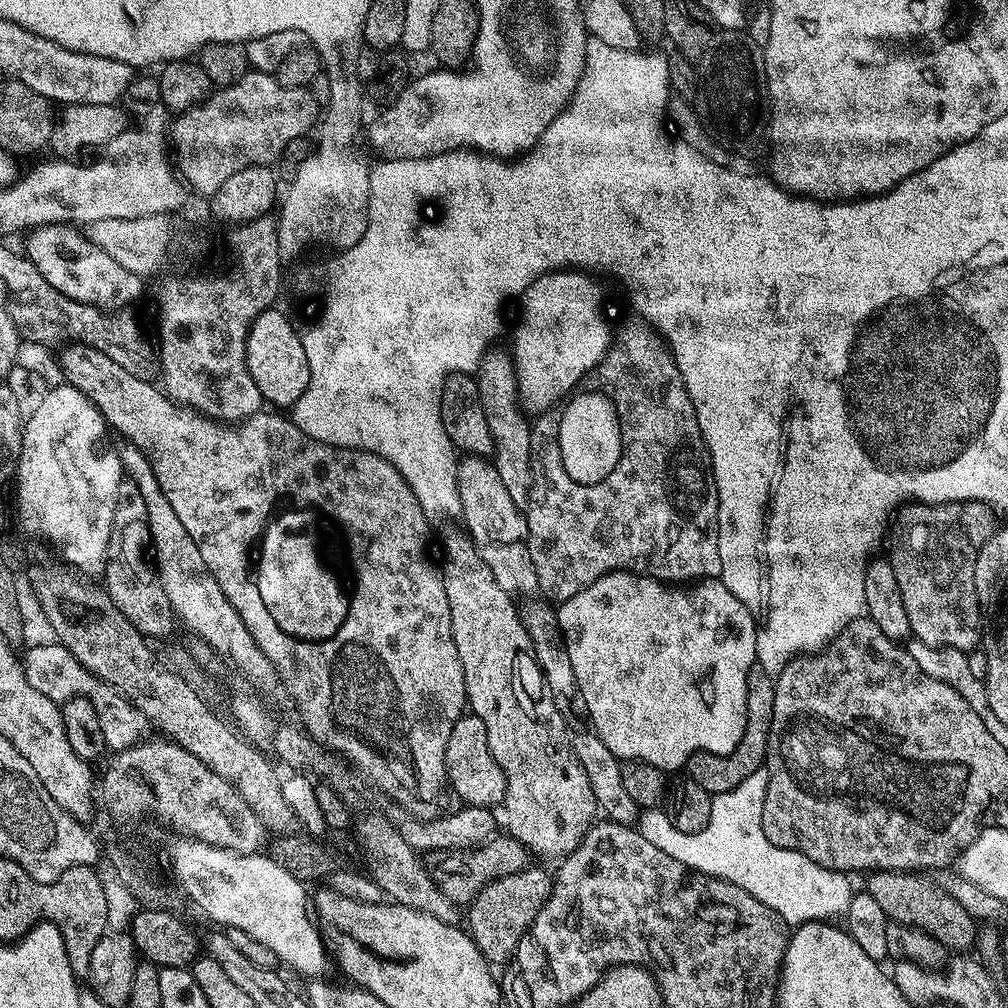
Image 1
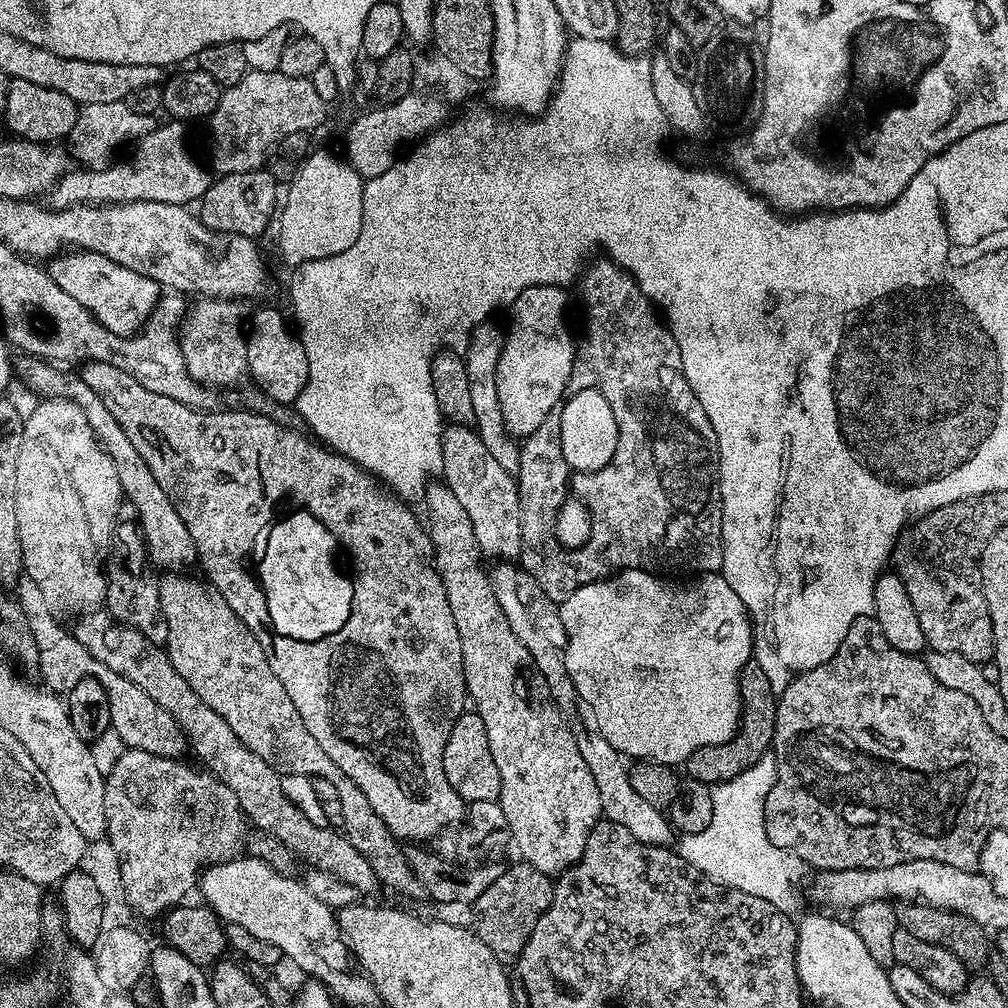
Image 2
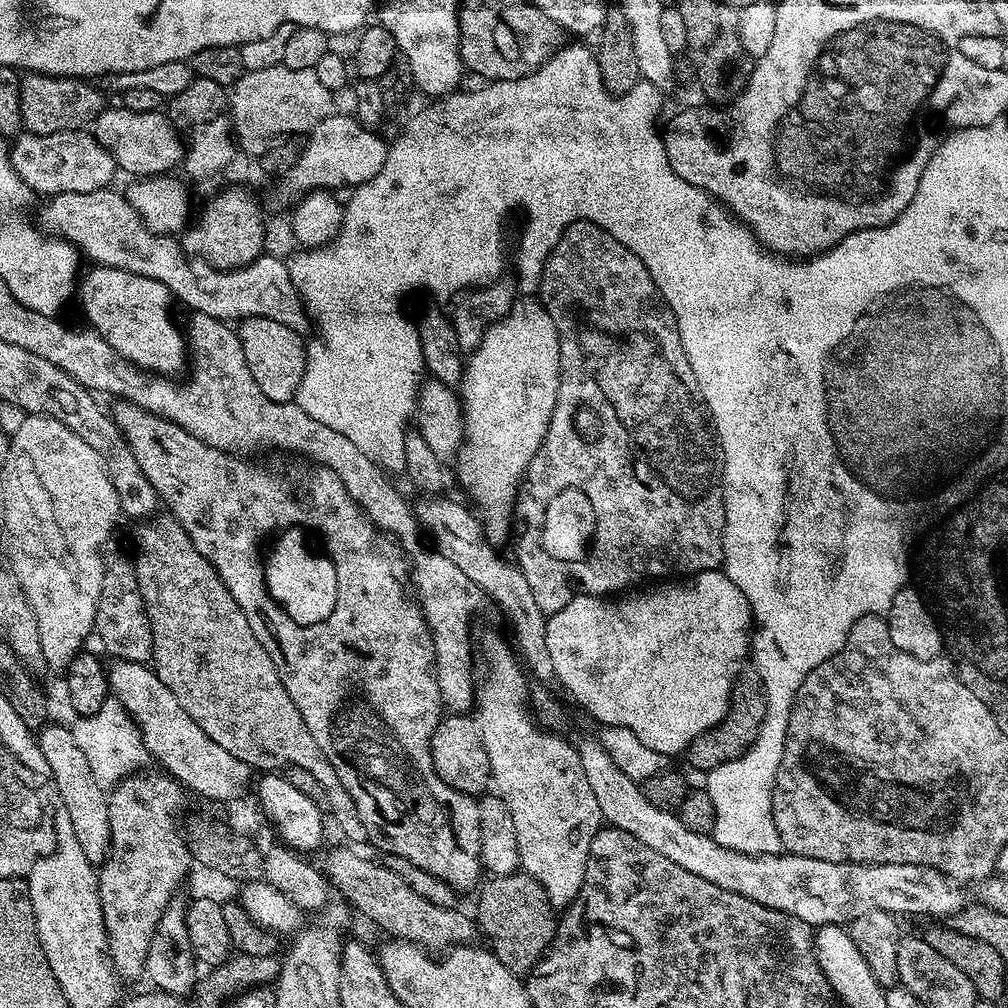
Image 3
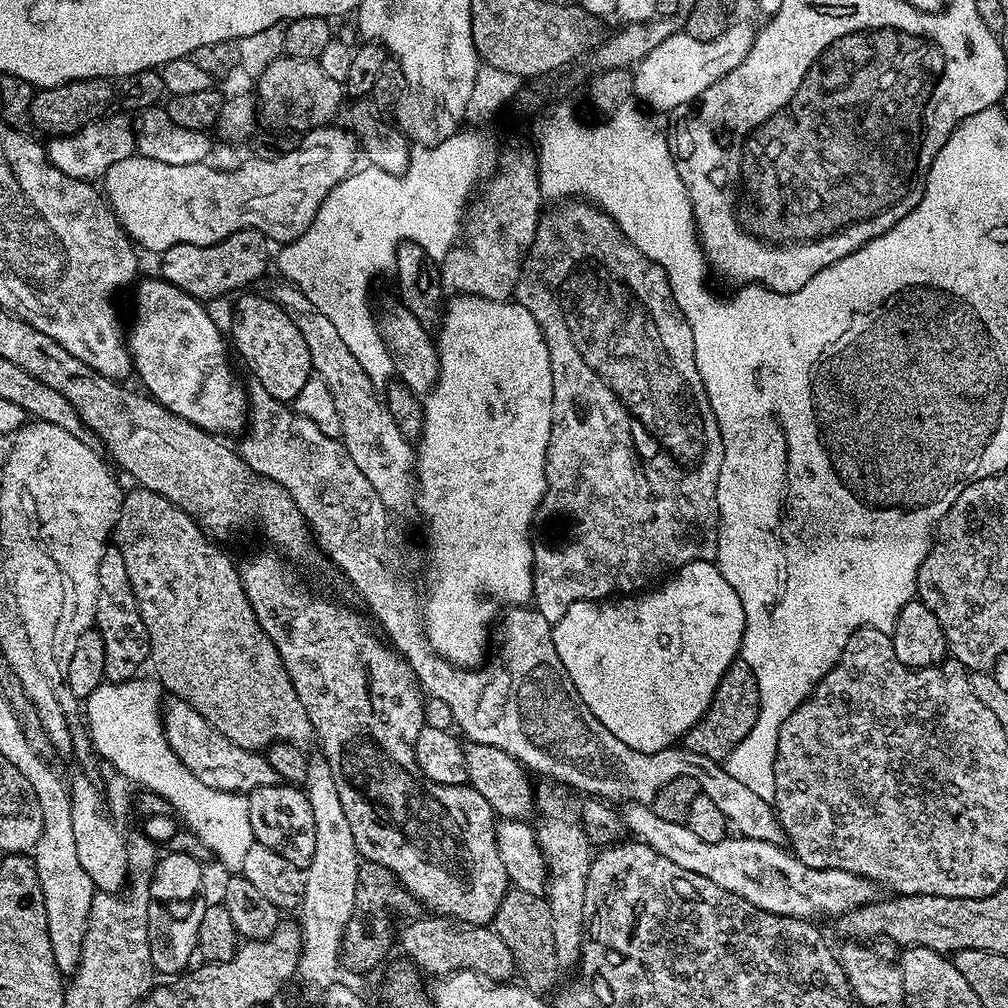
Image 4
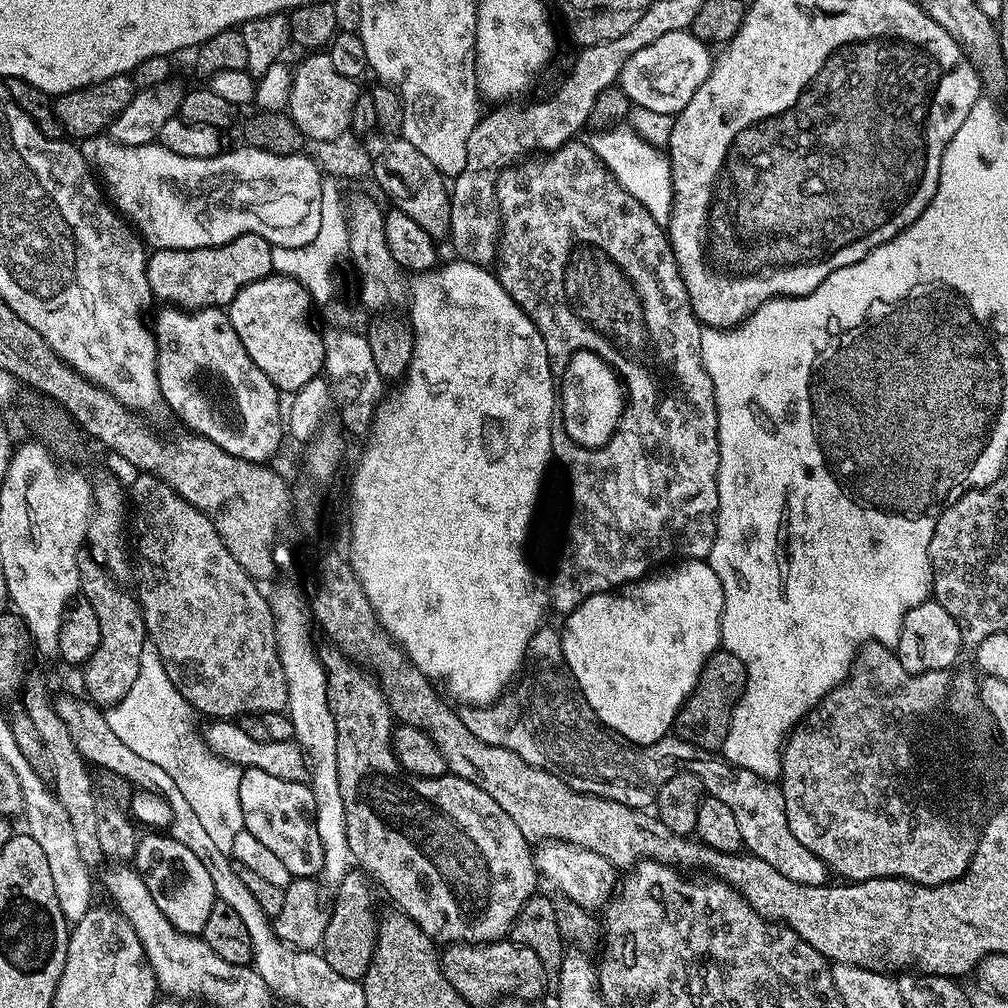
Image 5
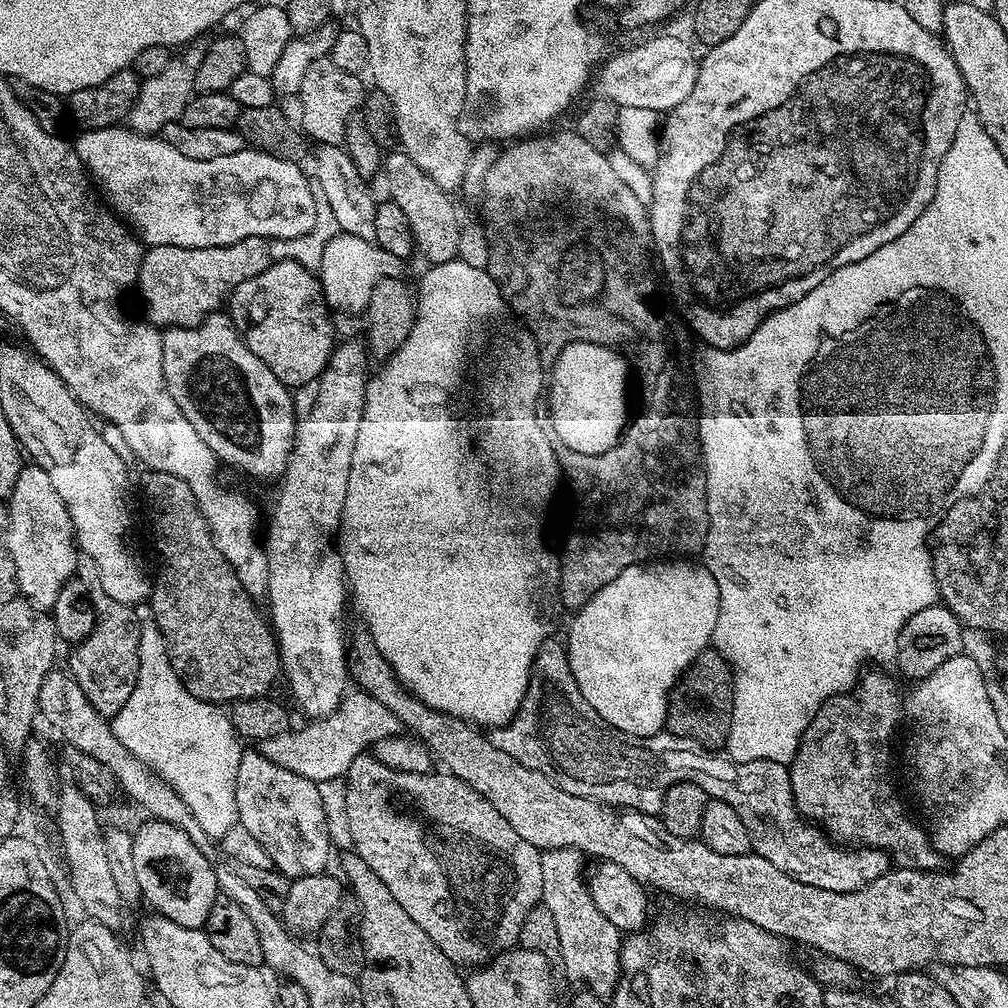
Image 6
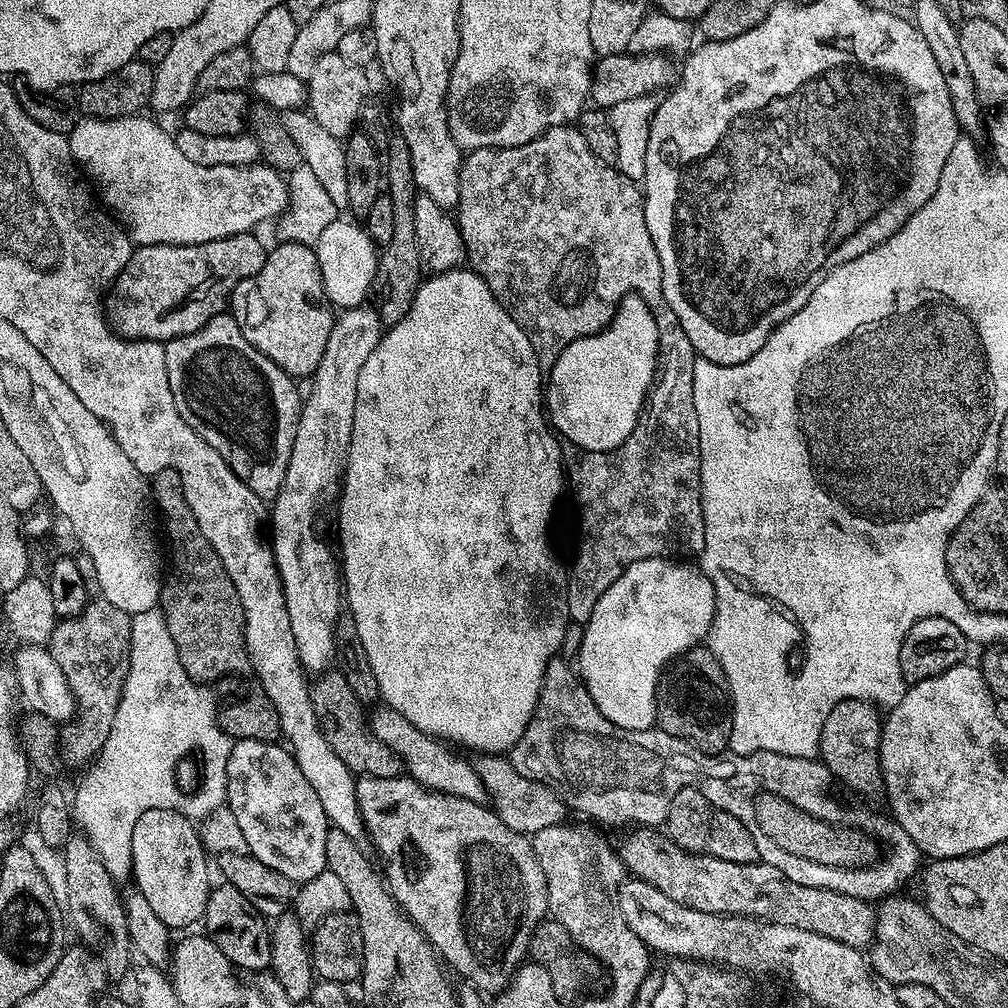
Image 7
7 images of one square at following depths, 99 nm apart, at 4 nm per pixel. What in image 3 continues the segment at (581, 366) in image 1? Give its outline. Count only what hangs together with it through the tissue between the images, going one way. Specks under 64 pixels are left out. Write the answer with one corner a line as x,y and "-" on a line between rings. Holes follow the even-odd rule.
524,294
512,303
512,308
505,316
489,324
488,329
484,331
484,337
479,346
467,357
464,365
464,379
458,385
458,395
462,409
464,411
464,431
466,433
466,443
462,448
462,455
459,459
460,464
460,480
468,487
469,492
478,500
482,501
486,506
484,516
482,514
483,523
486,525
486,532
493,541
504,540
508,536
508,519
513,519
514,505
518,499
518,489
521,487
522,481
525,479
530,462
534,458
534,454
538,454
538,446
542,446
542,442
548,433
548,423
556,409
556,399
558,398
558,386
560,385
560,343
558,342
558,326
554,326
554,318
550,318
550,314
546,314
543,304
539,299
533,298
531,295

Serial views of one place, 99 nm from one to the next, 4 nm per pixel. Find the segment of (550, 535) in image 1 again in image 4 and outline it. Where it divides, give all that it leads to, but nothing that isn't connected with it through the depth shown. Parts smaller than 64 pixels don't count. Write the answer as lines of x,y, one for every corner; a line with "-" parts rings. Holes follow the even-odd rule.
576,198
571,202
561,203
557,208
560,209
553,216
541,215
540,224
536,227
536,237
524,258
520,281
516,283
514,293
515,303
526,306
526,310
534,314
534,322
538,322
542,330
544,341
550,350
550,370
554,378
552,429
546,454
546,490
540,504
538,520
540,524
545,524
550,508
554,508
554,520
558,522
564,518
564,528
568,528
564,532
566,538
558,544
542,546
539,538
532,540
532,600
542,618
546,618
551,624
558,623
562,614
566,614
566,610
574,602
602,600
619,592
632,594
695,560
715,561
716,532
720,528
718,474
722,470
724,457
720,427
710,406
702,374
698,374
692,327
690,322
686,322
678,306
664,269
644,256
624,236
618,225
595,204

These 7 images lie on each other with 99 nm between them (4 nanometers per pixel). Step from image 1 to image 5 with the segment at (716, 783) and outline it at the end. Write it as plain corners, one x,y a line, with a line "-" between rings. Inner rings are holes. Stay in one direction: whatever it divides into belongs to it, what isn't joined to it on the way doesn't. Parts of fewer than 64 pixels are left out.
717,650
706,662
700,675
700,681
697,682
696,688
681,706
679,714
676,715
675,735
679,736
685,745
692,747
693,744
696,748
705,748
708,751
705,753
708,754
719,753
726,742
726,734
732,725
732,715
736,705
739,704
747,690
746,666
742,666
742,661
734,658
734,654

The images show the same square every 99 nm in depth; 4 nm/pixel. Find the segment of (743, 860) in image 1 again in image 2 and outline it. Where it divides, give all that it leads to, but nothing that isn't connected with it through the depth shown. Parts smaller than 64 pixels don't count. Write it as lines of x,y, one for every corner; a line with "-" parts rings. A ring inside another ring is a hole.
766,754
750,770
742,770
738,778
711,785
714,818
702,834
683,837
678,851
683,860
689,860
719,884
754,894
754,898
766,898
778,910
792,914
800,904
800,883
804,880
806,865
794,854
774,846
766,834
764,803
775,781
776,757

